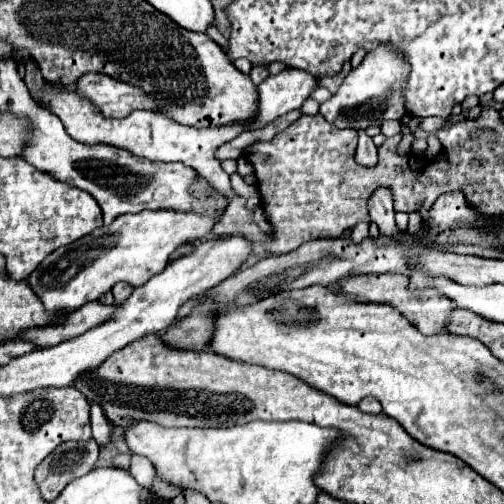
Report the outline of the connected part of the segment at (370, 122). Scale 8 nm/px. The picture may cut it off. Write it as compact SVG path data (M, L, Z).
M385 46L377 48L375 52L369 52L363 58L359 68L347 74L339 90L321 104L319 114L337 128L353 128L353 130L365 130L367 126L381 126L385 120L401 120L405 116L405 102L399 90L407 72L409 66L403 60L401 52L395 52L395 48Z

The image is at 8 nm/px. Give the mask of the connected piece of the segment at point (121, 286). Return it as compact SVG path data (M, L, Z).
M117 282L115 286L113 286L113 296L115 296L115 302L123 302L125 298L129 298L129 294L131 294L131 290L133 290L133 286L131 284L125 284L125 282Z

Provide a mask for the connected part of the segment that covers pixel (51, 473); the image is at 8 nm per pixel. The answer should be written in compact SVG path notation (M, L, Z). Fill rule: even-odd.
M67 442L55 448L35 470L35 480L41 488L41 496L53 502L63 488L75 478L87 474L99 458L97 442Z

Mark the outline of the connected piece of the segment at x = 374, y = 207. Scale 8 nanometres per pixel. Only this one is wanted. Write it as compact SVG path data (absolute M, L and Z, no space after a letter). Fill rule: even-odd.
M381 186L375 188L375 192L369 198L369 216L371 220L379 226L381 234L385 236L395 236L399 232L395 224L395 210L393 210L393 192L389 188Z

